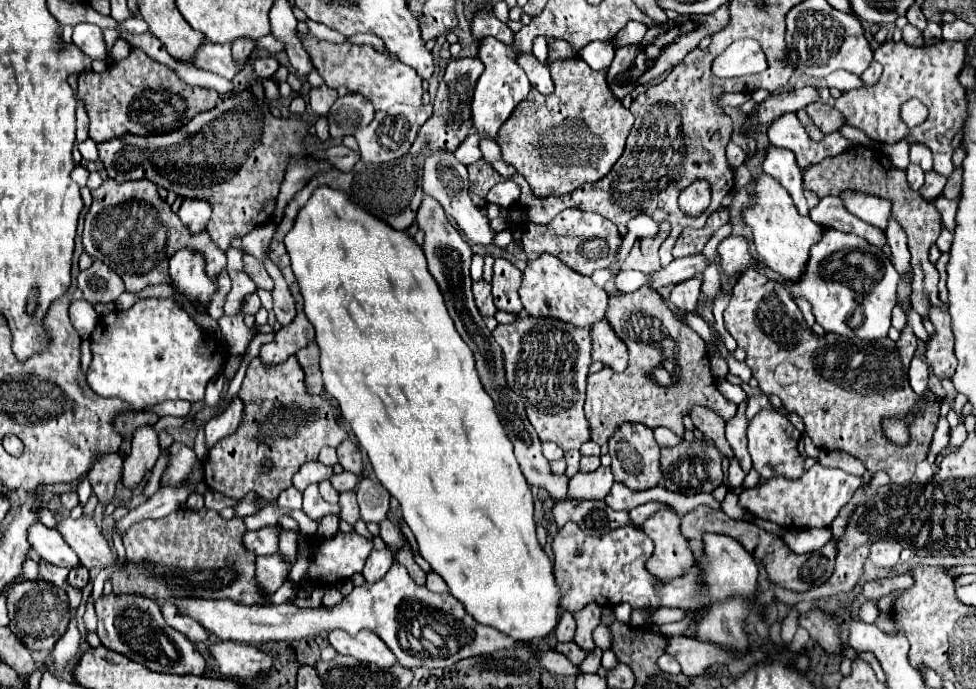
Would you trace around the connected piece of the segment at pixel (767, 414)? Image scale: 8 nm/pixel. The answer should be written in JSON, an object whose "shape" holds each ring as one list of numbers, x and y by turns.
{"shape":[[760,411,748,425,748,453,752,457,754,469,758,471,760,479,772,477,786,477,786,479,800,479,804,475,804,461,808,459,804,449,802,433,788,421,788,417,780,415,778,411]]}

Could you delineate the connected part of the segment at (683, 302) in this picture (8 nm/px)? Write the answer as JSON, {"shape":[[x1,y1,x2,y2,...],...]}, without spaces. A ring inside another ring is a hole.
{"shape":[[698,277,674,285,674,289,672,289,672,293,670,293,670,301,672,301,680,311,692,313,692,311,696,309,696,305,698,305,700,285,702,285,702,281,700,281]]}

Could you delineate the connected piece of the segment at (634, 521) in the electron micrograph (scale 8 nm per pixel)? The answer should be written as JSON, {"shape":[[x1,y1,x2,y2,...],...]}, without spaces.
{"shape":[[646,503,646,505,640,505,636,509,632,509,628,515,630,515,630,525,634,527,642,527,642,523,646,521,646,517,650,517,654,511,658,511,658,507,668,507,664,503]]}

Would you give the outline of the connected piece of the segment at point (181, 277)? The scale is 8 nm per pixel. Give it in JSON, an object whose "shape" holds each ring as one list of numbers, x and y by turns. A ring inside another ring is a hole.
{"shape":[[180,251,170,259,170,277,174,287,194,305,200,303,202,309,208,307,210,295,214,293,214,281,204,273,204,257,192,251]]}

